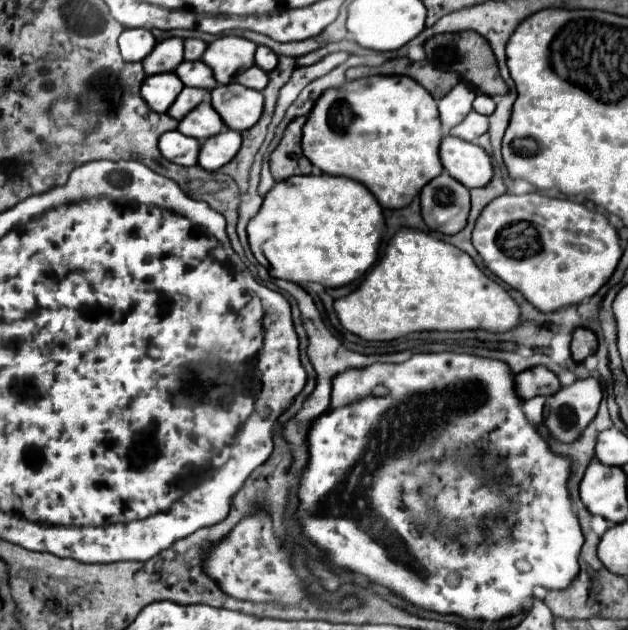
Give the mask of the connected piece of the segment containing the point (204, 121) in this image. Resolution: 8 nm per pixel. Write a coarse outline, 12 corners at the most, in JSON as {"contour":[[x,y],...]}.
{"contour":[[209,101],[179,121],[179,131],[209,139],[225,125]]}

